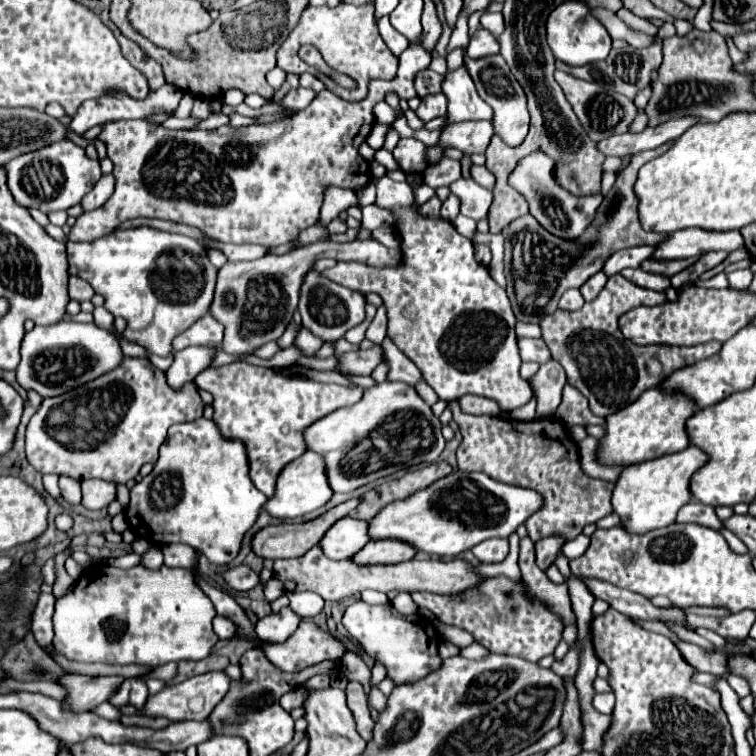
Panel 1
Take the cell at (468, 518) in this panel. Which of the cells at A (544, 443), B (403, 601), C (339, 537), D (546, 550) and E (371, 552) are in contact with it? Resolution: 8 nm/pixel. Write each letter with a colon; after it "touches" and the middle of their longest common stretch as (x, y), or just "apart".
A: touches (509, 484)
B: apart
C: touches (367, 530)
D: apart
E: touches (398, 539)

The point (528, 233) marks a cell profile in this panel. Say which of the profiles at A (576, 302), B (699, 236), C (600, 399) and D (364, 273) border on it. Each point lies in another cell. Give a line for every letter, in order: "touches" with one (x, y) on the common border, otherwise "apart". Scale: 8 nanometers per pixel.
A: touches (564, 292)
B: touches (661, 241)
C: touches (546, 315)
D: touches (510, 304)

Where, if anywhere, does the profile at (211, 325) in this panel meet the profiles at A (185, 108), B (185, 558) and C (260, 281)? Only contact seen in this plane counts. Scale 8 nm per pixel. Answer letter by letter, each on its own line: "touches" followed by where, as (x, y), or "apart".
A: apart
B: apart
C: touches (221, 326)

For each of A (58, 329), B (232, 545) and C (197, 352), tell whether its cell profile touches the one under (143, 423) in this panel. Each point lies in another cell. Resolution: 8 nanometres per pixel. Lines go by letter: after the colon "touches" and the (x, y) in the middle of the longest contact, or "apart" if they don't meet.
A: touches (89, 381)
B: touches (167, 434)
C: touches (175, 387)

